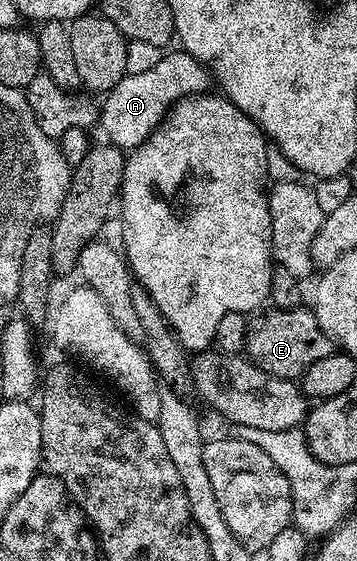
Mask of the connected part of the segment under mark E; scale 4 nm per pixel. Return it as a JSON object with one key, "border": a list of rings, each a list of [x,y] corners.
{"border":[[[274,307],[270,311],[271,313],[263,312],[261,315],[249,318],[244,348],[245,356],[252,364],[273,377],[301,378],[302,373],[308,371],[308,367],[312,367],[312,363],[316,363],[316,359],[324,359],[332,351],[330,336],[322,330],[316,315],[309,308],[278,309]]]}

